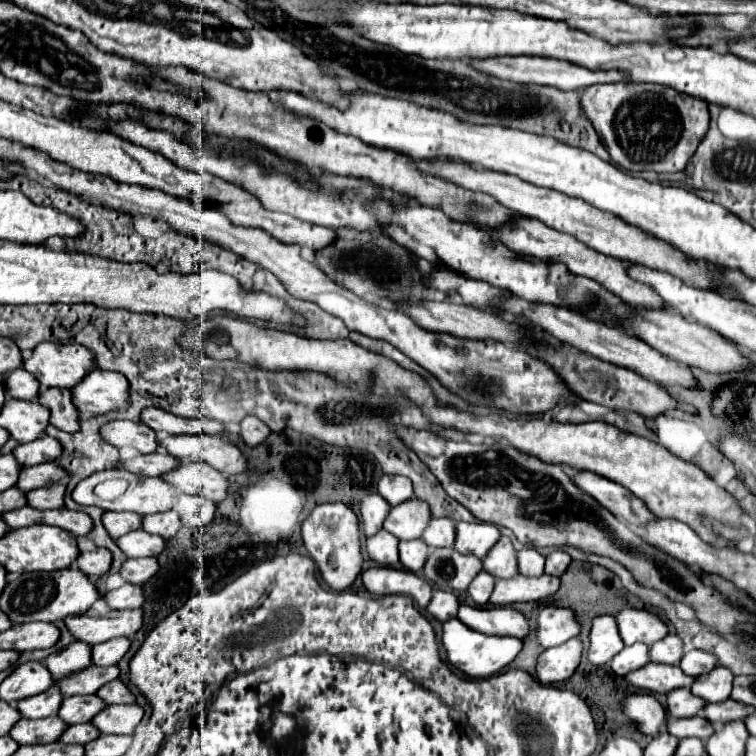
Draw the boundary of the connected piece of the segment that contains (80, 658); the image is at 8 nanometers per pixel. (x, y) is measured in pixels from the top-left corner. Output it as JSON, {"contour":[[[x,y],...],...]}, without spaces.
{"contour":[[[74,641],[64,651],[52,653],[46,659],[46,667],[52,673],[52,679],[56,683],[90,665],[92,665],[92,647],[84,641]]]}

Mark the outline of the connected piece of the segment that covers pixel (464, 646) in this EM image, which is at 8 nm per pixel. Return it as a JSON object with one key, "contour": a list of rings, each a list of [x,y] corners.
{"contour":[[[448,619],[444,623],[442,643],[446,647],[448,661],[456,669],[464,671],[470,677],[490,677],[494,673],[500,673],[506,665],[510,665],[516,659],[516,655],[522,649],[520,639],[514,639],[514,637],[488,637],[488,635],[482,635],[478,631],[468,629],[464,623],[460,623],[460,619]]]}

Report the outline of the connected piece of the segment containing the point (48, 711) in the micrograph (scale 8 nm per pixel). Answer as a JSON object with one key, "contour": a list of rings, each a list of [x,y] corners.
{"contour":[[[50,687],[48,691],[22,699],[18,703],[18,711],[22,713],[22,717],[26,719],[44,719],[44,717],[52,717],[58,713],[60,705],[62,705],[64,695],[60,693],[58,687]]]}

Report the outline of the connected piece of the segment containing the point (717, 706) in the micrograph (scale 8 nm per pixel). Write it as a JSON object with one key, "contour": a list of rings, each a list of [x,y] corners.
{"contour":[[[726,699],[722,703],[708,703],[702,713],[712,725],[718,727],[718,723],[724,725],[724,723],[730,723],[730,721],[742,721],[752,711],[754,711],[754,707],[750,707],[750,705],[738,703],[734,699]]]}

